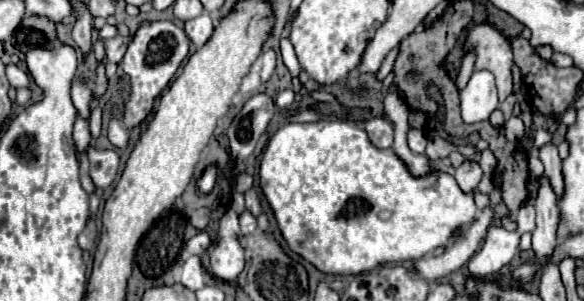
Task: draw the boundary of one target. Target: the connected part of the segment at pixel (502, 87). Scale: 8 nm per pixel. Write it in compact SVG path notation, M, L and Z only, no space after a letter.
M487 22L477 24L467 32L465 52L475 52L475 70L489 70L495 76L503 102L513 92L513 52L505 34Z

